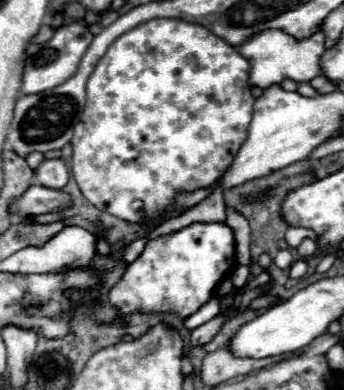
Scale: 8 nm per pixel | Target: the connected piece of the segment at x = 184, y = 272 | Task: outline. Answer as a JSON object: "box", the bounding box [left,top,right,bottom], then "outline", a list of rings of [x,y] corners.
{"box":[109,222,235,318],"outline":[[[193,222],[177,232],[159,236],[145,244],[145,250],[131,262],[121,280],[109,290],[109,302],[121,314],[173,314],[187,318],[207,304],[219,282],[235,270],[235,236],[223,222]]]}

